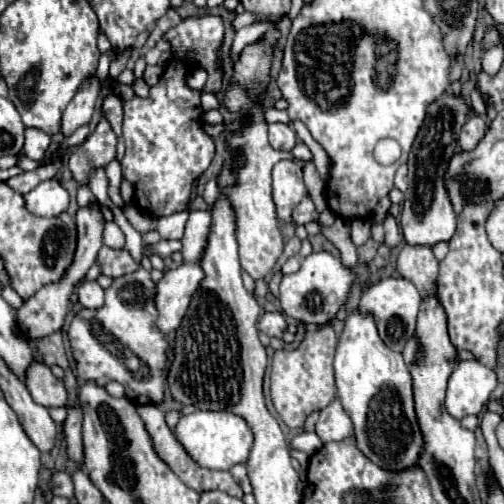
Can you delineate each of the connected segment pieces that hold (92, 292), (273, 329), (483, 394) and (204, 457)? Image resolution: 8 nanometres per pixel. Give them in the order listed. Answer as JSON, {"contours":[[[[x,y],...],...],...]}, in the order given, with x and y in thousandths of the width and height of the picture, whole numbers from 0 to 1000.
{"contours":[[[[185,556],[185,560],[169,560],[157,567],[153,575],[153,587],[157,587],[157,603],[165,611],[177,611],[177,615],[188,615],[188,611],[200,611],[208,591],[204,591],[204,571]]],[[[538,619],[538,623],[522,623],[514,631],[514,655],[526,659],[530,667],[546,667],[546,671],[558,671],[562,659],[569,651],[569,639],[562,631],[558,619]]],[[[919,714],[891,746],[887,817],[903,829],[950,821],[986,766],[986,746],[974,730],[946,714]]],[[[395,813],[363,825],[347,845],[347,865],[395,925],[419,933],[458,933],[466,921],[486,921],[502,881],[502,857],[490,833],[442,813]]]]}

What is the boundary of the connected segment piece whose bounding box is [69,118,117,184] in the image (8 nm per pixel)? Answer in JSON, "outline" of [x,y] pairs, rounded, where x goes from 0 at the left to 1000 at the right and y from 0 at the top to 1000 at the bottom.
{"outline":[[[200,234],[192,246],[188,262],[177,266],[177,274],[149,290],[137,313],[137,337],[145,353],[157,365],[173,365],[173,341],[185,329],[208,333],[224,313],[228,313],[228,290],[232,290],[232,270],[224,266],[216,242]]]}

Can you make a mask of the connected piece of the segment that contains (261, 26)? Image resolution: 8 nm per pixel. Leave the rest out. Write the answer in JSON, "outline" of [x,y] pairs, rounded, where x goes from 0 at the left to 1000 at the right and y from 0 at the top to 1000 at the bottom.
{"outline":[[[510,44],[510,48],[498,48],[498,52],[478,56],[478,60],[466,67],[466,79],[462,79],[462,87],[458,87],[454,111],[458,111],[458,115],[474,111],[478,99],[482,99],[490,87],[506,83],[514,71],[522,71],[526,60],[530,60],[530,44]]]}

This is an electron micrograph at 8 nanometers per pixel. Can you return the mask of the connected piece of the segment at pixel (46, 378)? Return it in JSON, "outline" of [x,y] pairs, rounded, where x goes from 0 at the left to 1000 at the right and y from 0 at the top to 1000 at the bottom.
{"outline":[[[65,718],[54,734],[54,754],[50,766],[62,782],[62,790],[89,806],[89,810],[113,810],[113,806],[133,806],[133,774],[125,754],[109,750],[89,722]]]}

